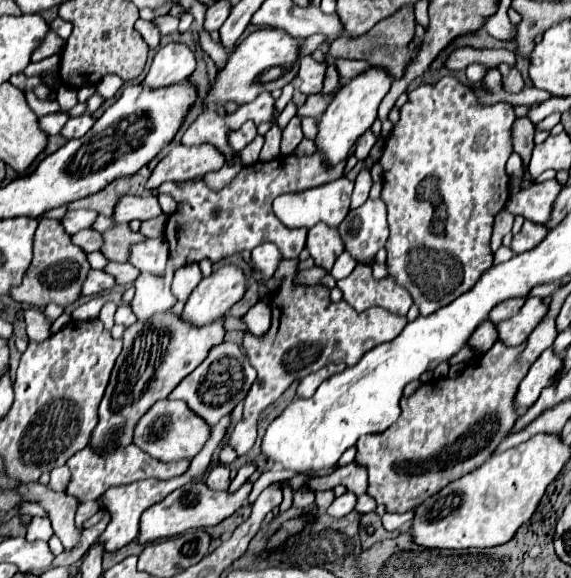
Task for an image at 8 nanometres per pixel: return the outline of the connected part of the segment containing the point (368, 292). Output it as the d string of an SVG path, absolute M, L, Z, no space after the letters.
M356 265L356 269L346 279L338 281L336 287L342 291L342 299L358 313L378 305L396 315L406 315L412 307L410 293L402 289L392 275L374 279L372 267L368 265Z

